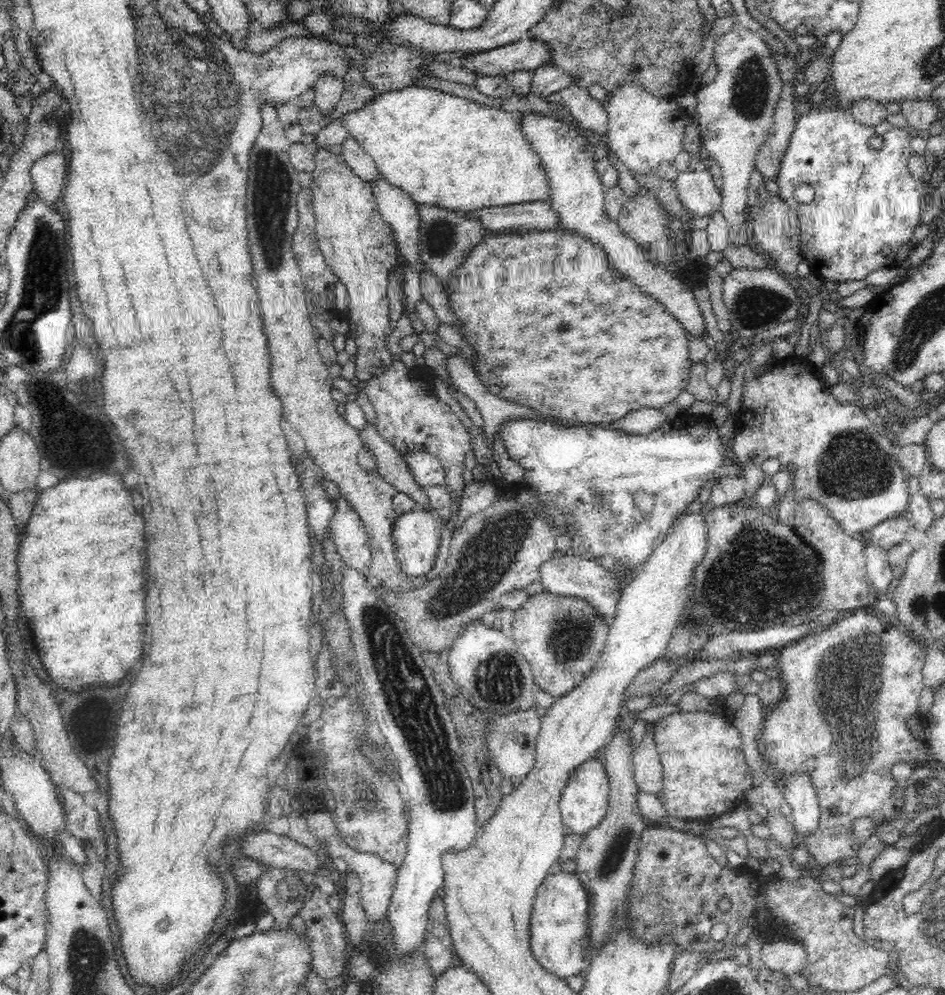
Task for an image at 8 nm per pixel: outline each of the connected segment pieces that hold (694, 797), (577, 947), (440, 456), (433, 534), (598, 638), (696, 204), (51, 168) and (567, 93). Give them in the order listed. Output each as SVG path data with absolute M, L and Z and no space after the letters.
M707 711L674 713L656 724L653 739L662 765L664 788L657 796L668 815L688 821L720 817L753 788L738 729L731 720Z
M554 872L549 874L542 884L539 884L530 919L530 946L532 954L540 963L540 966L550 974L558 978L568 978L568 976L584 975L590 966L591 954L587 941L588 935L588 895L582 886L581 880L572 872Z
M401 360L393 361L389 368L366 381L366 393L376 414L377 431L400 453L427 451L434 455L445 468L445 485L451 496L462 498L464 458L472 451L470 433L458 419L452 408L440 400L431 383L432 376L421 367L408 369Z
M412 510L395 520L394 552L400 568L408 576L425 576L432 570L442 530L430 510Z
M543 590L529 596L528 600L515 611L512 626L512 639L517 645L518 653L530 664L537 686L557 699L577 688L590 674L604 651L610 620L599 616L585 600L577 596L558 596Z
M708 171L680 172L673 181L684 208L697 217L710 217L721 208L722 194Z
M52 151L36 160L30 168L33 191L38 197L55 210L55 204L62 197L64 181L67 180L68 160L62 151Z
M574 84L544 98L549 104L562 104L581 128L604 135L607 131L606 103L596 101L588 90Z

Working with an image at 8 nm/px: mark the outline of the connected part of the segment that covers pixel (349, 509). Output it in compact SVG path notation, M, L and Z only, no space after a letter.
M340 497L336 499L337 510L330 522L330 539L336 545L343 566L360 571L369 578L371 548L364 523L354 507Z

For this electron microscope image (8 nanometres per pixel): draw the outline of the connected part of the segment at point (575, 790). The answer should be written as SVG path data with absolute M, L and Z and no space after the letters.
M589 757L586 762L574 768L571 778L563 789L559 802L559 809L564 826L572 830L572 834L584 836L592 828L596 828L604 816L606 816L610 798L609 779L605 769L604 761Z

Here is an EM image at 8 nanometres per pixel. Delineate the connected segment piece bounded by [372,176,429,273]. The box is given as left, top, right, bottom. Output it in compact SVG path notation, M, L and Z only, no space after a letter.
M380 176L374 183L373 194L378 202L382 218L393 229L398 252L404 260L413 264L418 273L429 271L421 262L418 251L418 236L420 236L420 220L418 204L412 201L402 189L392 186Z

